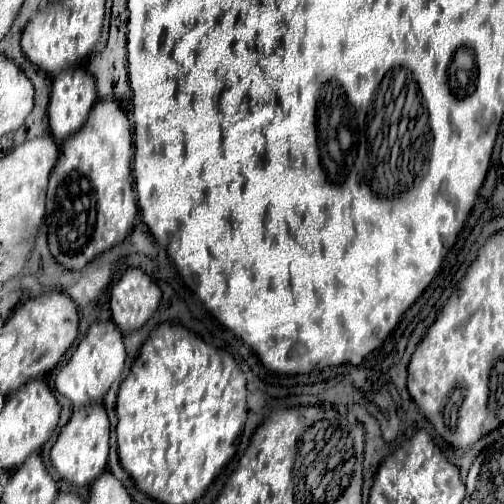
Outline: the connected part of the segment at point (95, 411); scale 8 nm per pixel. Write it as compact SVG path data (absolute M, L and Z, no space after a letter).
M103 403L91 405L91 409L75 409L69 423L63 425L53 449L51 461L63 479L73 485L87 485L107 467L109 453L109 419L103 409Z

